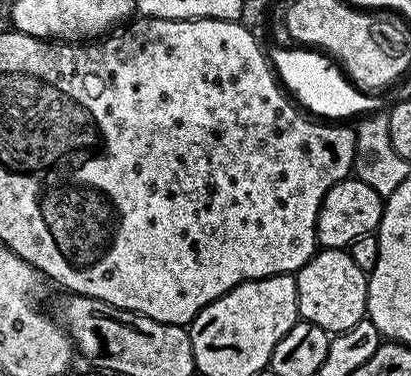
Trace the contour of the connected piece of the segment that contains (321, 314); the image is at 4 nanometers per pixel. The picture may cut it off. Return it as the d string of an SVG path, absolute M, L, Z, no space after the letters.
M318 249L313 258L298 270L297 312L304 321L319 324L319 328L329 331L330 335L342 334L347 328L355 328L366 317L367 288L369 275L355 260L351 260L348 249Z

